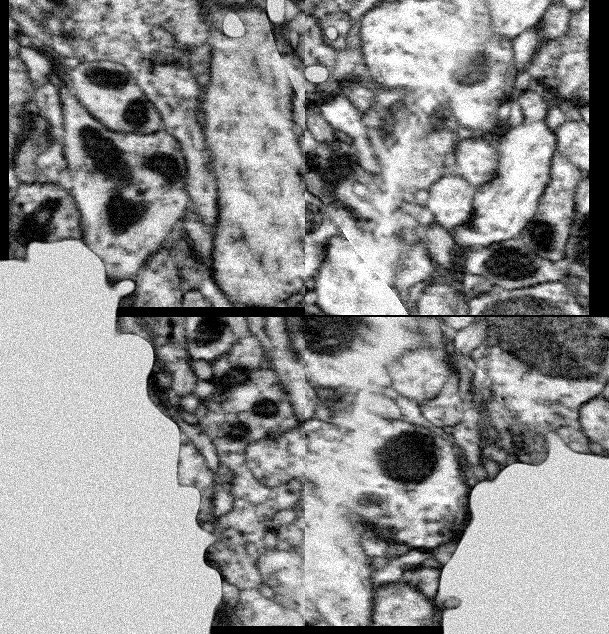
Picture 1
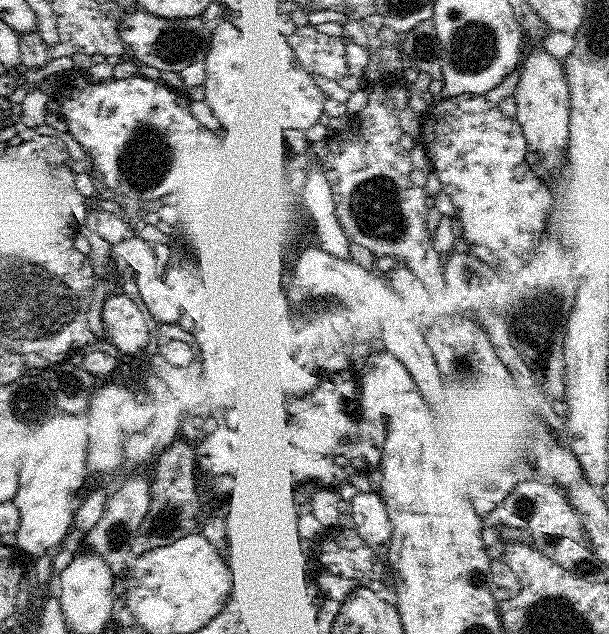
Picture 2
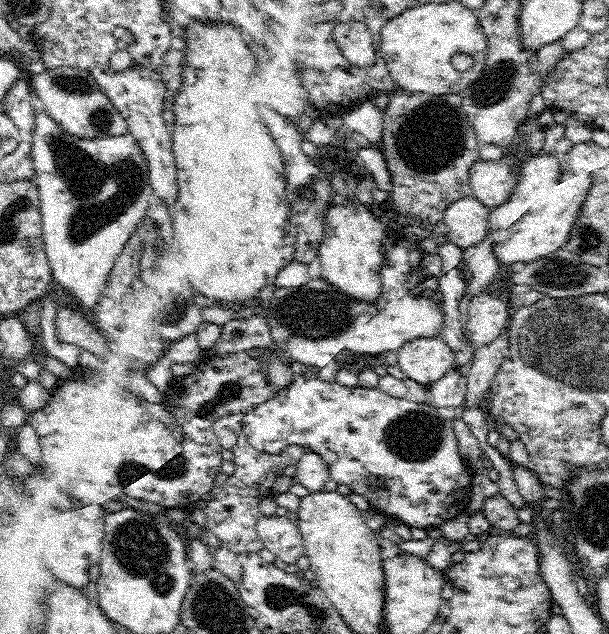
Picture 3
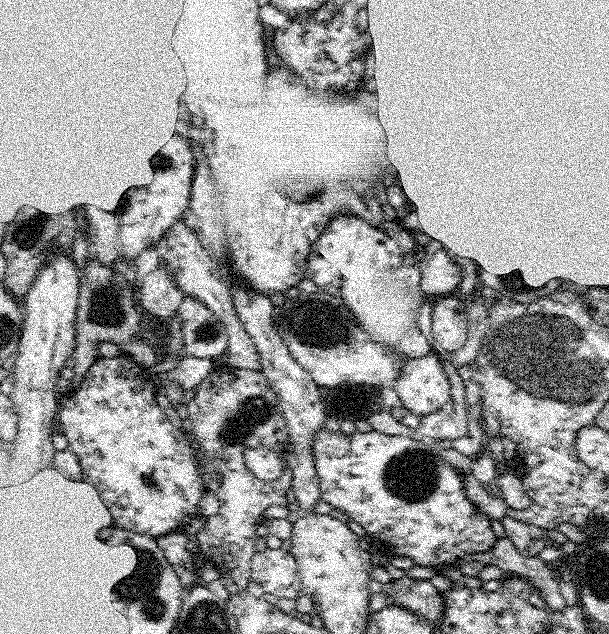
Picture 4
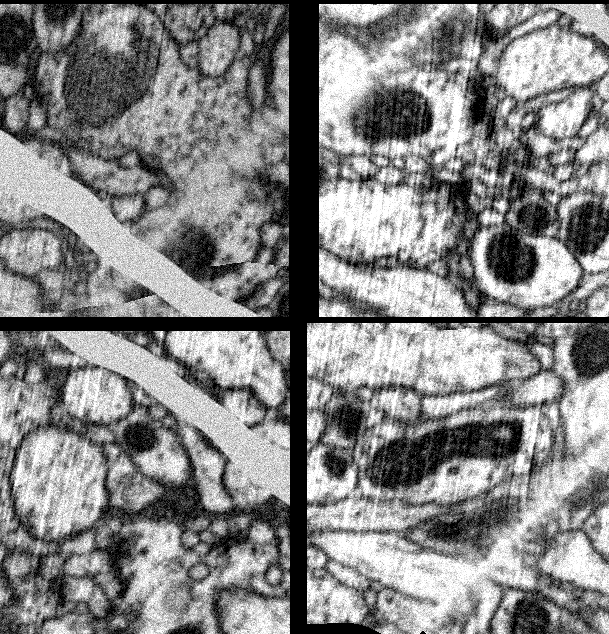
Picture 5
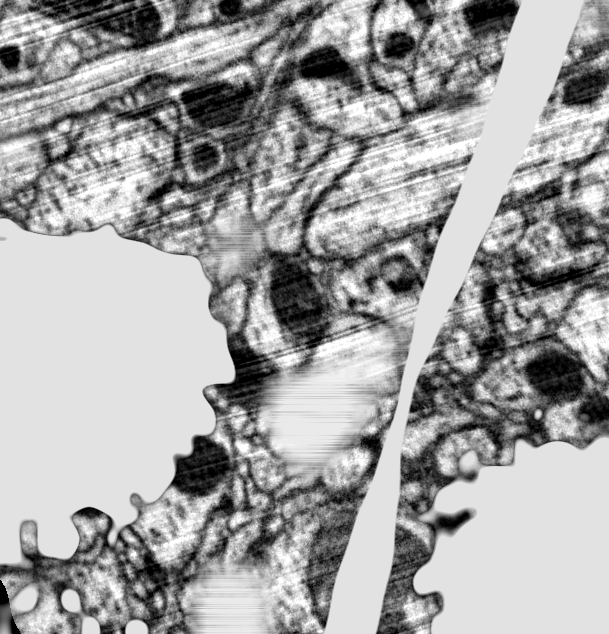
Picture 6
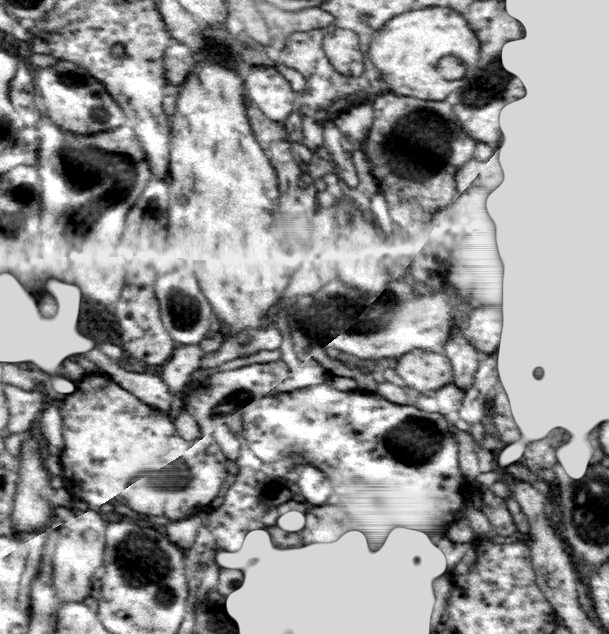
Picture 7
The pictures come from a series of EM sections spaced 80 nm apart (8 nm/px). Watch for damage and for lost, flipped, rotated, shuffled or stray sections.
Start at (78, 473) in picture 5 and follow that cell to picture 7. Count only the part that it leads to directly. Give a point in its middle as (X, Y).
(406, 52)

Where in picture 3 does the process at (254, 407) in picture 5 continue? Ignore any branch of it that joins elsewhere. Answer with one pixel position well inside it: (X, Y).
(493, 182)

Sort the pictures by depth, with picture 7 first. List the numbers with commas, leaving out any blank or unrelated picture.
7, 3, 1, 4, 6, 2, 5

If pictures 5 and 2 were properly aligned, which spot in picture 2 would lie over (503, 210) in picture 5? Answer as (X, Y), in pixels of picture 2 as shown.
(430, 72)

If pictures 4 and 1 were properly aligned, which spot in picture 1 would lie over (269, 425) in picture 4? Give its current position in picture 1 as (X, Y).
(275, 428)

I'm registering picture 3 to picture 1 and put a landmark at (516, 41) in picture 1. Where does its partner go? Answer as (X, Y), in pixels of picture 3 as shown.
(533, 69)

